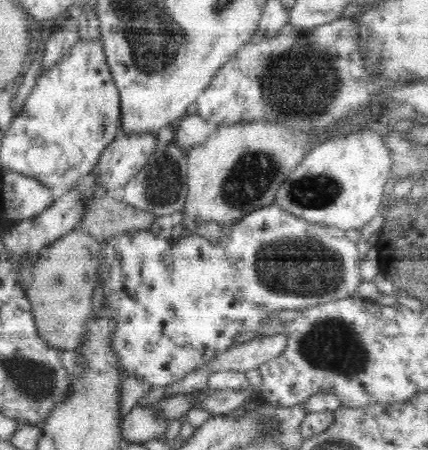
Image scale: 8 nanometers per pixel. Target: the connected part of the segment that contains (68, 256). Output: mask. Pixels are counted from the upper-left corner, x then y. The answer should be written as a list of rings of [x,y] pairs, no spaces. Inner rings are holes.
[[[76,229],[40,250],[32,263],[32,279],[25,293],[32,305],[38,336],[48,346],[78,350],[85,324],[92,314],[92,297],[98,280],[99,244],[90,234]]]

